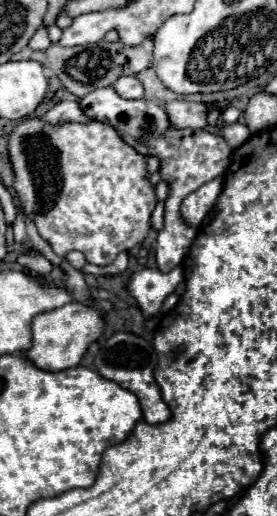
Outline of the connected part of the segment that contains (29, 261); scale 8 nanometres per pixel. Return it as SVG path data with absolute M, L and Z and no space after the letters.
M20 255L18 263L22 267L28 267L32 273L48 277L52 273L52 263L44 255Z

